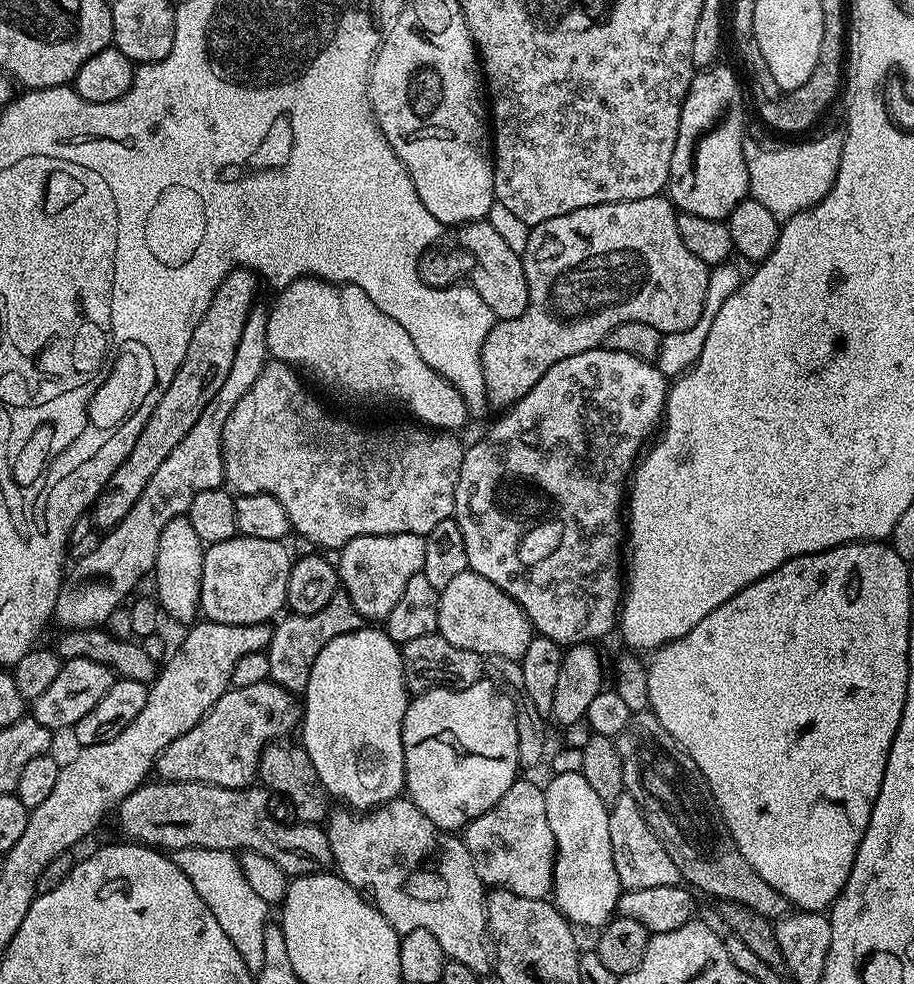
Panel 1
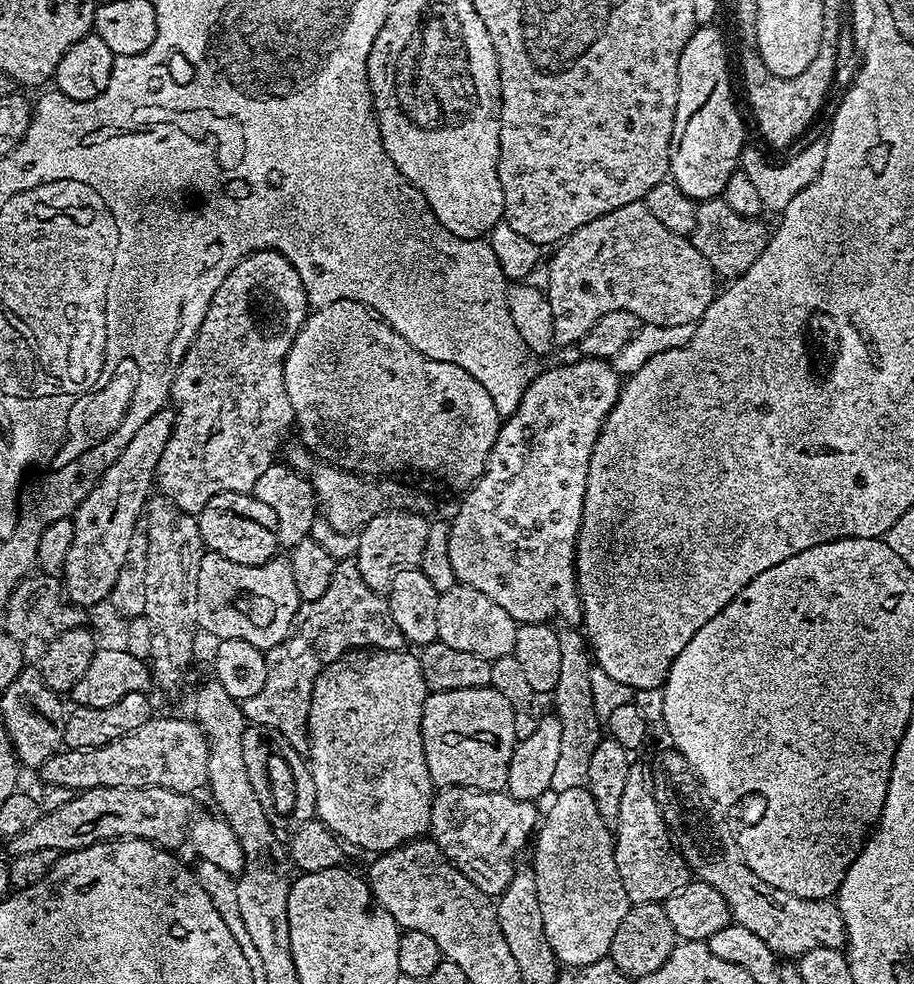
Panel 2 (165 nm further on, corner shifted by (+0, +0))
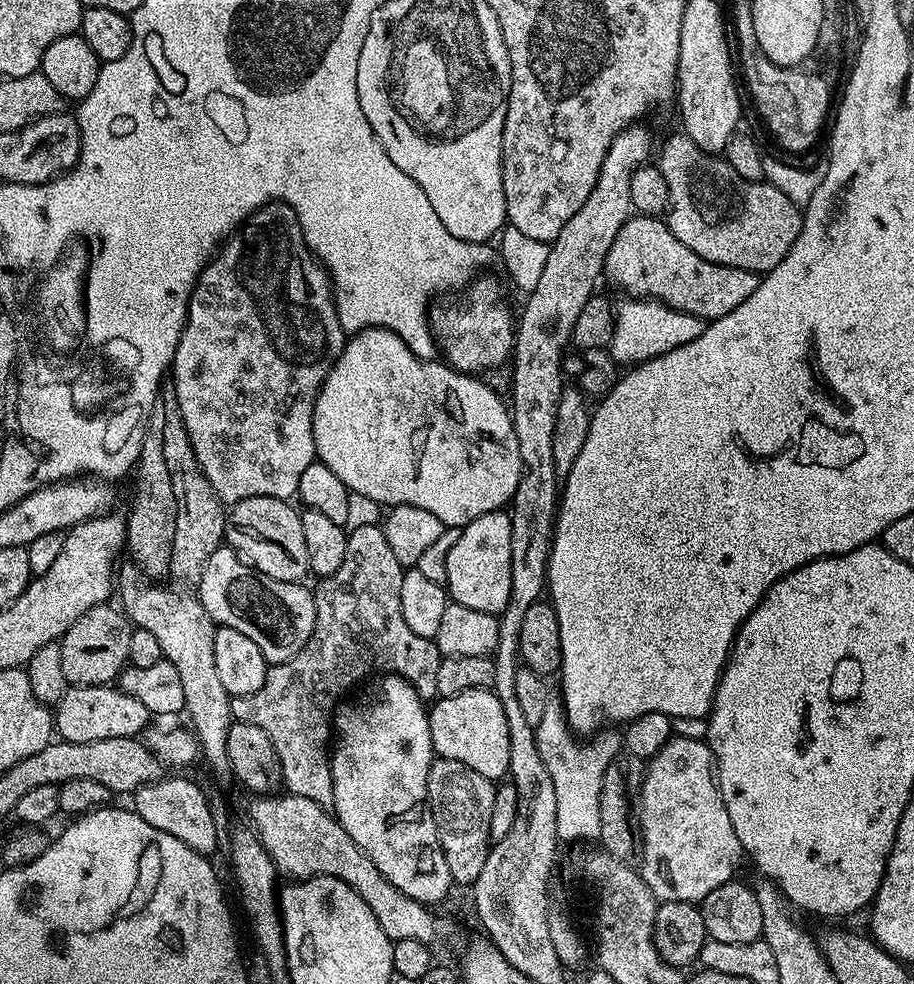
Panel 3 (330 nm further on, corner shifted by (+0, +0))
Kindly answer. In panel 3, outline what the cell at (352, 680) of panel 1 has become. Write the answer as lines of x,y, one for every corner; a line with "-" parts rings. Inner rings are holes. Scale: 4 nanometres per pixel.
391,674
381,675
379,680
380,685
377,686
376,693
369,700
364,700
361,704
341,703
334,713
334,743
330,748
332,785
334,786
334,802
331,811
334,813
336,821
346,830
346,834
350,834
350,838
354,838
354,842
358,842
358,846
372,859
374,866
378,866
378,870
382,870
382,874
386,874
386,878
390,878
390,882
394,882
394,886
398,886
398,890
402,890
402,894
414,898
419,904
436,906
439,900
447,898
448,891
454,888
454,881
450,874
450,866
446,866
446,858
442,854
442,846
436,833
436,823
432,817
432,810
428,806
428,767
431,766
434,759
430,722
428,721
429,709
410,681

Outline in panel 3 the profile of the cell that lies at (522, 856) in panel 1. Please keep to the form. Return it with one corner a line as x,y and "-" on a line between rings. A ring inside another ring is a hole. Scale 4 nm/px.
436,758
428,767
428,806
436,823
446,866
450,866
450,874
457,885
470,886
478,874
482,874
482,862
486,862
490,847
488,827
495,797
493,781
462,762

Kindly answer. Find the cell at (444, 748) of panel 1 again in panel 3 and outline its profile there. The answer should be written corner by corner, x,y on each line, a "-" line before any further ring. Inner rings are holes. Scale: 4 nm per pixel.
475,688
437,699
435,703
431,705
428,714
433,753
441,760
462,762
470,766
470,770
493,782
507,777
510,734
506,730
506,714
502,710
502,702
496,697
495,691

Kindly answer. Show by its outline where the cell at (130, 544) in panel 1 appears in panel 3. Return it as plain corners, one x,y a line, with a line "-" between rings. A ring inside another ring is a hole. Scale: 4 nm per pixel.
273,202
267,204
264,208
259,208
257,212
253,212
223,244
220,245
215,256
208,261
208,264
202,271
200,277
196,280
196,285
192,291
192,297
188,303
188,317
184,323
182,330
182,338
176,347
176,353
172,359
170,369
170,381
177,390
178,406
181,410
182,422
185,423
186,434
189,435
189,440
193,444
194,454
197,456
198,465
204,471
206,478
212,484
213,490
216,492
218,500
224,506
231,506
246,498
254,498
255,496
269,496
270,498
282,499
291,501
298,493
298,482
302,480
302,473
306,471
306,466
310,466
316,460
316,447
314,446
314,430
312,429
312,407
316,401
316,396
320,392
320,387
324,385
324,379
329,370
332,369
332,363
340,357
340,351
344,349
346,343
346,333
338,320
336,313
336,296
332,293
332,277
327,268
313,256
312,251
304,245
304,237
302,236
302,226
298,226
298,218
294,214
294,210
290,205
283,202

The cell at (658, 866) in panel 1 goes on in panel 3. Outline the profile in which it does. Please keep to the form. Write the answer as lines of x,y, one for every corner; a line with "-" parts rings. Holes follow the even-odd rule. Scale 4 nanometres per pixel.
673,735
666,746
647,761
638,793
638,840
638,871
657,901
685,900
696,904
704,901
706,894
718,890
718,886
733,883
735,876
732,875
740,864
740,856
742,860
742,849
716,784
712,751
703,739

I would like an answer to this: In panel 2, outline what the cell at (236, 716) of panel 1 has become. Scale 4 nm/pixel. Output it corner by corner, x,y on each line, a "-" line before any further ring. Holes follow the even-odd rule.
164,716
161,720
159,720
159,718
147,720
147,722
138,730
134,730
130,734
126,734
122,738
110,742
106,746
94,746
93,748
69,748
57,752
56,755
51,756
43,766
43,783
45,785
57,784
58,786
66,786
73,790
83,790
86,788
113,788
114,786
158,786
159,788
165,788
166,790
192,794
195,793
195,788
201,787
203,789
208,783
208,754
208,738
205,736
203,729
195,719
189,718
189,720
179,720
176,716

